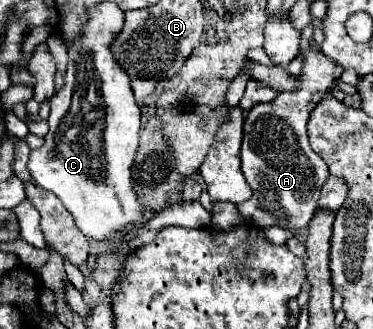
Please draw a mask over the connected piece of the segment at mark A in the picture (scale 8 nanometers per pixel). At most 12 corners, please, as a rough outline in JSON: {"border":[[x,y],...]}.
{"border":[[301,31],[297,89],[255,105],[241,163],[249,225],[305,231],[327,163],[307,121],[343,67]]}

